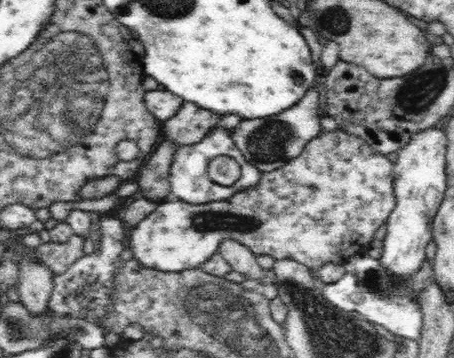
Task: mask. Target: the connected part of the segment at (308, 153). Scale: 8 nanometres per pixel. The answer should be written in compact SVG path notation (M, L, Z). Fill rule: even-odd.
M341 129L322 131L298 157L276 170L260 172L256 187L244 189L230 199L200 205L175 198L162 201L156 211L130 233L130 247L136 262L144 268L170 273L201 267L215 255L224 240L244 245L256 257L266 255L274 261L296 261L313 273L330 263L346 265L352 257L365 253L371 242L376 243L376 232L395 209L393 167L386 154L374 151L362 138Z

